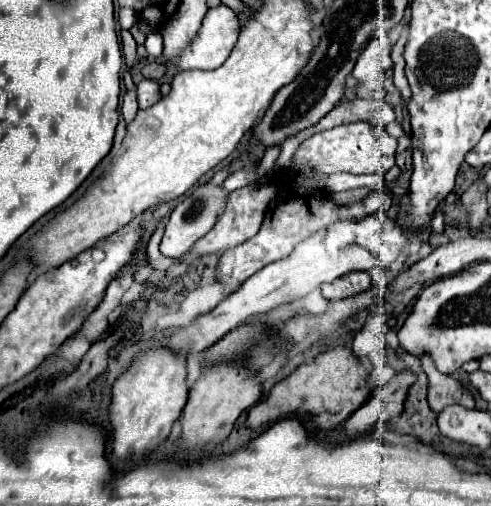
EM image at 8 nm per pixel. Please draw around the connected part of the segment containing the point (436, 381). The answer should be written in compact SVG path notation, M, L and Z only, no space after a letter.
M423 359L421 361L423 371L429 377L429 387L427 387L427 401L433 413L441 413L445 409L447 403L459 403L467 409L475 407L473 397L459 385L457 379L453 379L451 375L439 375L439 371L435 371L435 365L431 363L431 359Z

